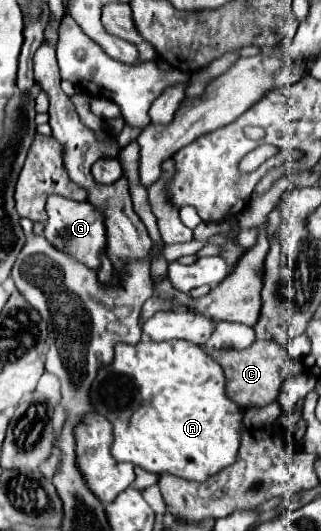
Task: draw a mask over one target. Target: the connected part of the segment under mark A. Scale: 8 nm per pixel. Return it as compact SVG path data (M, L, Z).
M145 333L142 340L137 345L117 343L113 361L97 369L97 377L89 389L91 407L113 425L111 455L115 461L127 461L157 475L173 473L185 479L205 481L235 461L239 431L243 429L243 409L227 397L223 369L199 345L181 339L155 343Z

